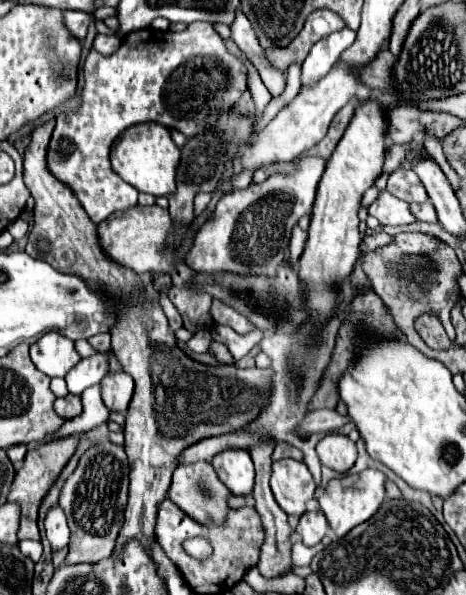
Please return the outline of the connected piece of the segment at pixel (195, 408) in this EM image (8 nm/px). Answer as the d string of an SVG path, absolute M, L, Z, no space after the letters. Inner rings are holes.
M55 121L37 127L31 135L31 145L25 151L25 185L35 199L33 227L25 251L53 265L63 273L81 273L87 281L95 281L103 291L109 291L115 301L119 323L111 331L111 351L135 381L135 393L127 409L125 423L125 453L129 459L129 505L117 545L125 545L131 537L139 539L147 549L153 539L157 505L167 497L171 473L177 467L175 459L199 439L239 431L247 427L269 405L271 399L271 369L239 369L235 365L203 365L193 361L179 349L175 333L157 301L145 301L141 277L111 257L105 255L99 243L97 225L87 217L71 189L47 173L47 145Z

